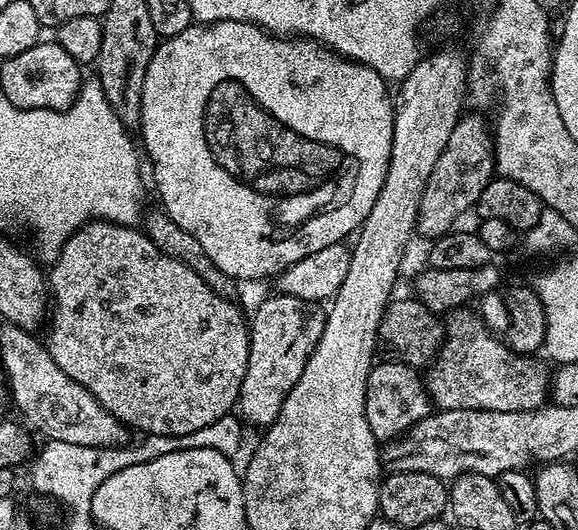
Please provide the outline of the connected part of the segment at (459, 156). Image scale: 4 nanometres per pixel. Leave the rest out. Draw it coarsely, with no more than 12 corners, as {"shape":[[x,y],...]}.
{"shape":[[462,115],[431,170],[418,233],[452,231],[494,177],[488,123]]}

